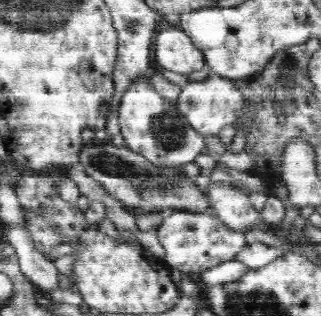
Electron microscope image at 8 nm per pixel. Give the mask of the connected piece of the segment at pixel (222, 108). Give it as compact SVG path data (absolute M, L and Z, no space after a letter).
M210 73L205 81L188 82L181 87L180 94L174 102L184 120L203 137L218 136L226 124L232 124L243 113L244 95L238 90L232 78L222 78Z

